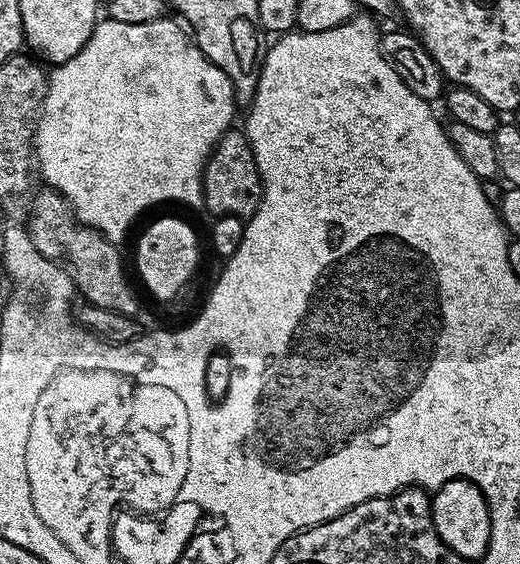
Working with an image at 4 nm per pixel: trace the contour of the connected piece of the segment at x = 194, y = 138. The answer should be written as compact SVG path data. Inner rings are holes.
M109 19L99 20L94 26L92 35L88 39L88 43L76 55L72 55L72 59L68 59L63 65L57 66L53 70L52 76L48 81L48 99L42 102L40 116L35 124L33 150L36 158L36 165L40 167L40 173L49 188L57 190L59 194L69 203L73 209L74 215L83 226L88 227L91 223L96 223L96 217L106 217L106 209L116 209L116 189L182 189L182 193L202 193L202 171L206 167L206 159L214 152L214 147L217 145L223 133L231 128L230 120L234 117L234 105L236 106L236 98L234 96L234 84L228 79L228 75L224 75L224 71L220 71L220 67L216 67L216 63L209 61L202 52L198 50L198 46L188 36L187 30L183 28L177 20L169 21L163 19L160 21L149 21L148 23L116 23Z

